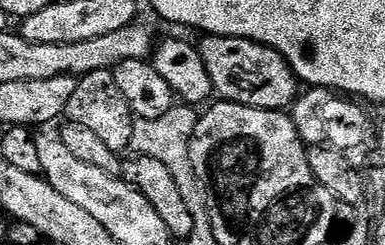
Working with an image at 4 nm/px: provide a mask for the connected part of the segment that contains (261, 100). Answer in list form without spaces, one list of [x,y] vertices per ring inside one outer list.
[[[207,36],[202,40],[204,42],[198,43],[197,49],[201,60],[205,60],[205,68],[209,68],[209,78],[213,80],[215,94],[222,101],[233,102],[236,106],[280,112],[296,105],[301,83],[290,64],[273,48],[248,38]]]

